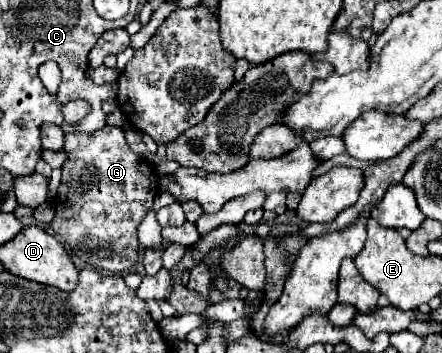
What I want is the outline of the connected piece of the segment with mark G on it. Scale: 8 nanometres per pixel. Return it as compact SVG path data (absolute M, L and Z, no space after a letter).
M104 126L92 134L66 134L64 150L68 158L62 164L62 184L54 198L56 218L50 224L54 234L62 236L74 256L94 270L112 274L130 270L138 260L136 226L152 208L158 176L128 148L122 128Z

